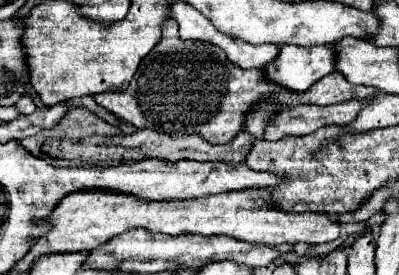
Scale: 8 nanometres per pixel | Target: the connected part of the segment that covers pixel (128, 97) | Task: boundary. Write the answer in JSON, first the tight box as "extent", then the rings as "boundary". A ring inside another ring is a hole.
{"extent":[95,18,375,142],"boundary":[[[173,18],[161,24],[161,42],[143,58],[137,74],[127,90],[95,94],[95,102],[113,112],[135,128],[163,130],[163,134],[199,134],[207,142],[229,142],[243,128],[245,116],[259,102],[273,102],[281,106],[317,104],[329,106],[347,102],[353,98],[371,98],[375,88],[355,86],[347,82],[339,72],[331,72],[315,82],[305,92],[289,92],[277,84],[271,84],[261,70],[243,70],[227,60],[219,46],[199,40],[181,40],[179,28]]]}

